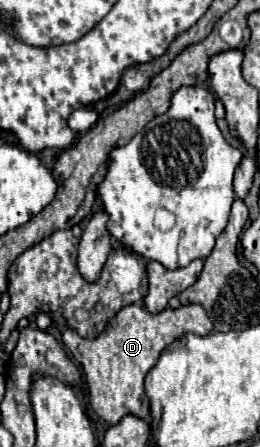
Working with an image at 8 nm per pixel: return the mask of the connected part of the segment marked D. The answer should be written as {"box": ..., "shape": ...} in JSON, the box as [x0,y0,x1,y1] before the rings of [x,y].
{"box":[63,304,213,424],"shape":[[[129,304],[121,308],[115,314],[115,318],[109,320],[107,328],[91,342],[81,338],[75,330],[65,330],[63,344],[71,350],[73,358],[79,360],[83,366],[93,410],[107,424],[117,424],[127,414],[137,418],[147,418],[149,400],[143,390],[143,380],[145,380],[145,374],[155,366],[159,354],[179,336],[187,332],[207,336],[211,328],[213,324],[207,318],[203,306],[199,304],[165,308],[159,314],[149,314],[139,304]]]}

